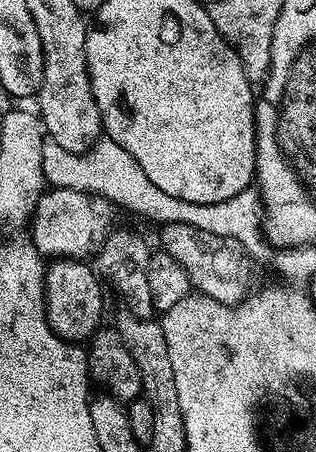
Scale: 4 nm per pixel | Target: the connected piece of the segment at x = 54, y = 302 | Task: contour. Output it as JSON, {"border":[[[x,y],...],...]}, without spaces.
{"border":[[[55,259],[46,266],[43,275],[43,298],[47,303],[47,321],[51,329],[65,341],[83,343],[95,336],[100,328],[99,320],[103,317],[103,289],[104,282],[100,274],[94,268],[87,266],[88,262],[83,259]]]}

